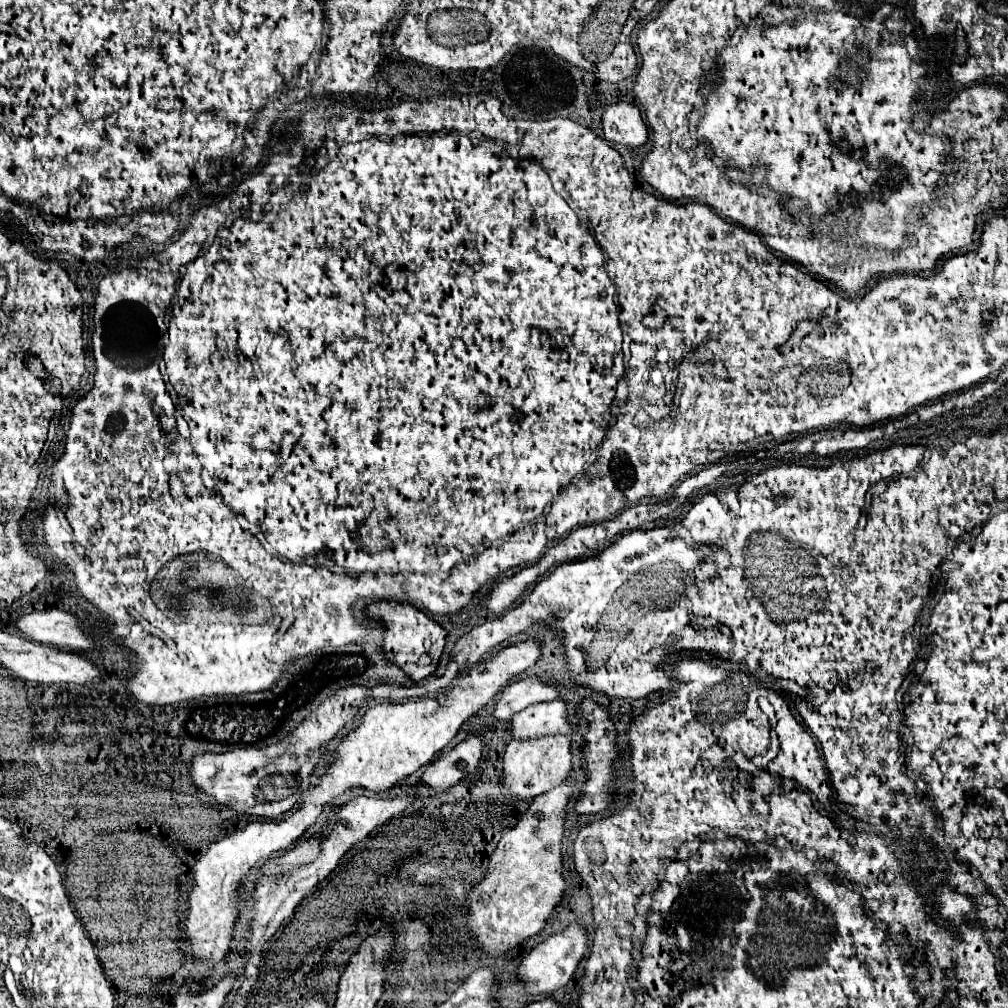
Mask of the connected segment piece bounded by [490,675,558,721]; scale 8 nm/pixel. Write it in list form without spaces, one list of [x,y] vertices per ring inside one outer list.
[[[530,675],[526,679],[512,681],[500,693],[500,699],[496,701],[490,715],[498,721],[510,721],[512,715],[524,711],[526,707],[542,701],[554,701],[554,699],[558,699],[556,687],[548,687],[546,683],[542,685],[542,677]]]

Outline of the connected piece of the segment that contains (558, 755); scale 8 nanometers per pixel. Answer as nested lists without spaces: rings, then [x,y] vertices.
[[[548,735],[548,739],[530,739],[528,743],[508,743],[504,751],[502,783],[510,787],[514,801],[532,801],[560,785],[572,771],[570,739],[566,735]]]

